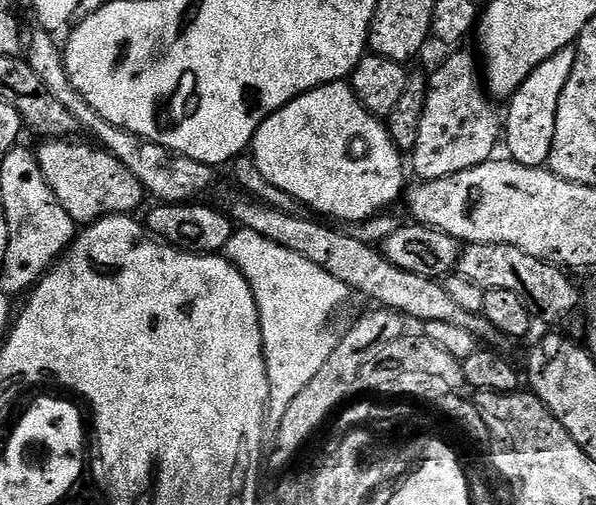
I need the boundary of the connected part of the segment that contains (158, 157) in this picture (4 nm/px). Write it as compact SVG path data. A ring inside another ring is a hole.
M35 28L32 34L30 31L25 42L28 64L33 68L33 72L37 72L37 76L41 76L41 84L45 84L45 88L49 88L49 92L53 92L53 96L61 100L61 104L65 104L69 112L73 112L80 127L84 131L88 130L96 138L92 139L102 149L108 150L114 158L121 160L121 164L125 164L125 168L129 168L129 172L137 176L137 180L150 197L152 194L160 203L189 202L198 199L198 194L205 193L214 184L216 171L212 167L184 154L177 154L141 134L129 132L117 124L109 124L109 120L105 120L105 116L101 116L101 112L97 112L97 108L93 108L93 104L89 104L89 100L85 100L85 96L81 96L81 92L73 88L69 72L65 68L60 43L55 43L55 38L56 35L50 30Z

